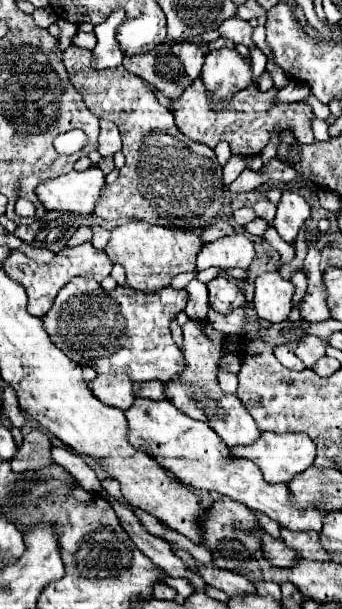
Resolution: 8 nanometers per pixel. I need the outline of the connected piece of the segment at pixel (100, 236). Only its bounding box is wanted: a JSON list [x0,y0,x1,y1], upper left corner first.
[90,225,110,249]

